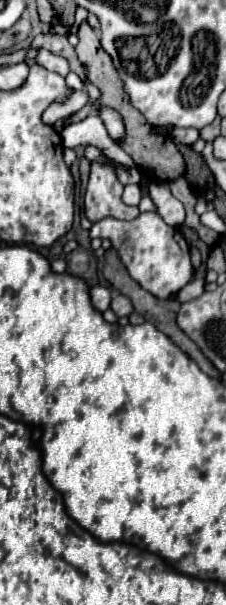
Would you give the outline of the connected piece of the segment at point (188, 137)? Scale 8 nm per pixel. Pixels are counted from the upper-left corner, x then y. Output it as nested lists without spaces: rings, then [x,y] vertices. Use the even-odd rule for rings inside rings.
[[[173,128],[171,131],[171,137],[176,145],[192,145],[199,139],[199,133],[193,128]]]

